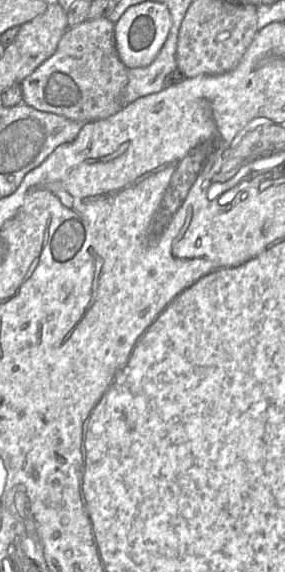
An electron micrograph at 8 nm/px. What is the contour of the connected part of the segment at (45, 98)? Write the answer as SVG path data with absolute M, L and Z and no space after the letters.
M108 17L87 20L69 28L55 53L21 83L23 103L77 122L108 118L124 106L128 68L120 60L114 36L115 23Z

